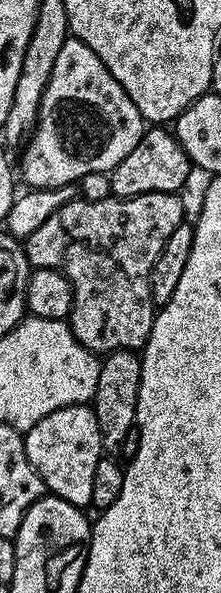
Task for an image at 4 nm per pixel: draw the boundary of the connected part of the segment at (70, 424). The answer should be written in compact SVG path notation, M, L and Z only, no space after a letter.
M80 403L55 409L55 413L47 413L39 425L24 432L23 438L27 457L45 482L46 492L76 507L88 508L91 504L91 480L95 477L95 465L99 465L103 457L99 421L92 406Z

